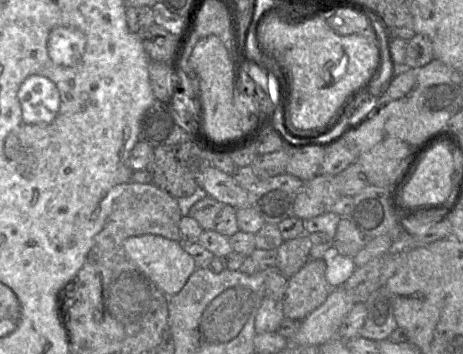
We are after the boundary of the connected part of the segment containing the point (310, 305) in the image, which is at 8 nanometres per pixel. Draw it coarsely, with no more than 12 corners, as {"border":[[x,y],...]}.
{"border":[[327,258],[310,259],[289,277],[284,317],[303,320],[332,288]]}

